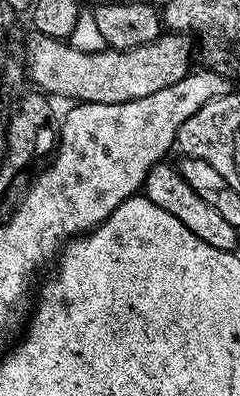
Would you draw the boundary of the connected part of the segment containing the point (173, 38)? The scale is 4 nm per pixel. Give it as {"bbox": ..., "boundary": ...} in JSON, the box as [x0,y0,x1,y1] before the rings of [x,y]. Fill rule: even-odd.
{"bbox":[23,34,192,104],"boundary":[[[32,34],[24,44],[23,63],[27,75],[41,93],[65,96],[82,104],[121,104],[146,94],[158,94],[187,76],[192,64],[192,48],[180,34],[161,34],[157,40],[138,48],[82,52],[63,40]]]}

